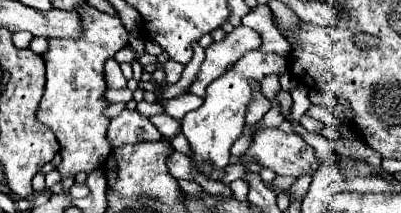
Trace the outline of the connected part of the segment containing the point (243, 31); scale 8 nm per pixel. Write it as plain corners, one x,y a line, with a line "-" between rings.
245,25
235,27
235,31
229,33
223,41
219,43
213,41
205,49
205,61
201,65
201,71
197,73
195,83
189,87
189,91
199,97
205,97
205,89
213,79
225,73
227,67
239,61
247,51
259,49
259,45
261,45
261,35

